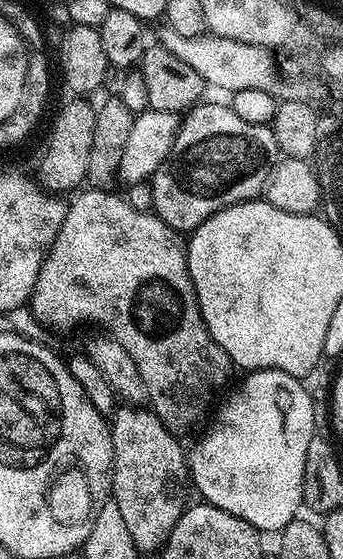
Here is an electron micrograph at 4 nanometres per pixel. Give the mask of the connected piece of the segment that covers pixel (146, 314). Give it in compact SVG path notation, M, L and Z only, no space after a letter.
M108 189L87 190L81 190L75 196L77 199L68 203L62 229L58 229L58 237L44 256L30 308L42 322L57 323L60 327L89 320L102 323L107 334L113 335L122 349L134 357L134 365L142 373L142 385L146 385L151 411L173 435L184 437L191 427L205 422L213 406L212 398L229 386L228 374L234 371L234 364L206 329L190 281L188 252L181 236L152 211L134 209L123 194L111 195Z

